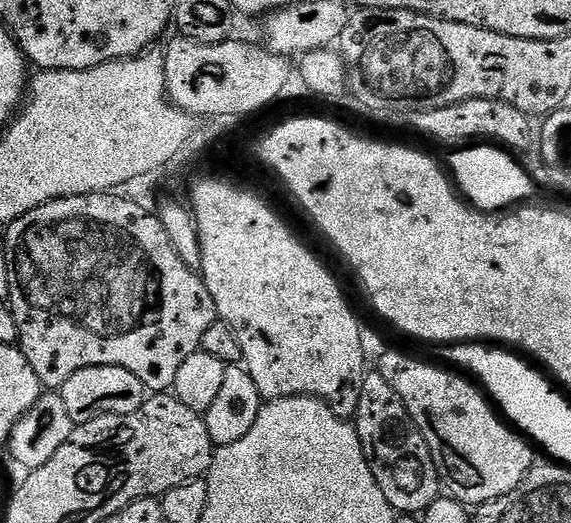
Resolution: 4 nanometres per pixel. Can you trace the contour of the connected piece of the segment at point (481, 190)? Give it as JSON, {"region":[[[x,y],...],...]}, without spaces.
{"region":[[[472,145],[452,154],[448,163],[449,172],[459,192],[478,210],[483,212],[499,212],[528,198],[532,193],[532,183],[521,165],[516,163],[507,150],[496,145]]]}

